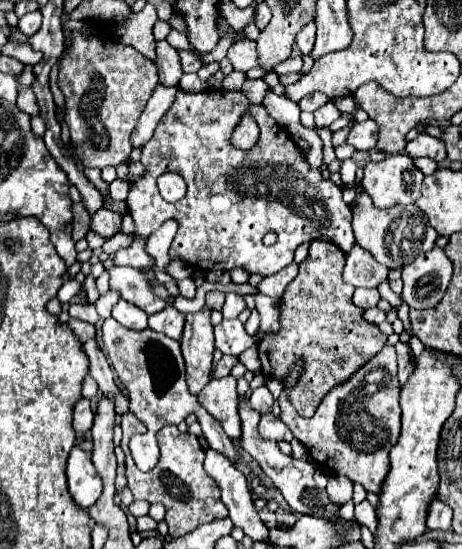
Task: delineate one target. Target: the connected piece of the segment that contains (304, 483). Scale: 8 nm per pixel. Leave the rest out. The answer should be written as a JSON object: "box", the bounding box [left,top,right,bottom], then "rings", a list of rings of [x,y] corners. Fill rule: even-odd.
{"box":[240,398,340,518],"rings":[[[240,398],[240,418],[242,418],[242,436],[240,436],[240,444],[242,448],[258,462],[258,466],[262,468],[262,472],[274,482],[274,486],[282,492],[284,500],[290,504],[290,508],[294,512],[302,512],[302,514],[310,514],[310,516],[324,516],[324,518],[340,518],[336,514],[338,506],[332,504],[328,500],[328,494],[326,490],[320,490],[316,484],[314,484],[314,478],[312,478],[312,464],[306,462],[306,460],[294,460],[292,456],[286,456],[280,452],[280,448],[276,446],[276,442],[266,442],[258,436],[258,420],[260,420],[260,414],[250,406],[248,398]]]}

